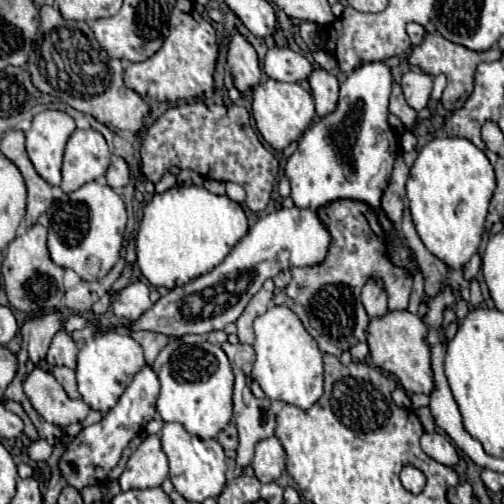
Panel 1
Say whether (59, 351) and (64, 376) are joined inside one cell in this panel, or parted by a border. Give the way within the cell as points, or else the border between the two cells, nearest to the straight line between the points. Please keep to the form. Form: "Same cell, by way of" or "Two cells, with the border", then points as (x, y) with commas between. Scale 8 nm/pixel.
Two cells, with the border (46, 365), (59, 365), (69, 367), (75, 370)

